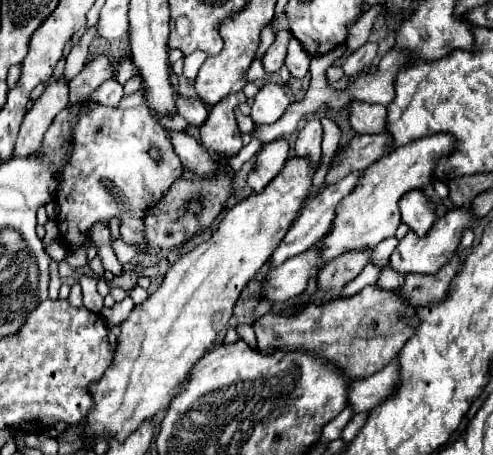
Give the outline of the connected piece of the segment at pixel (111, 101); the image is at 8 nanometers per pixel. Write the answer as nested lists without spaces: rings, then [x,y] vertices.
[[[108,79],[104,81],[92,95],[90,101],[98,101],[102,105],[110,105],[110,107],[118,107],[120,99],[122,99],[122,85],[116,79]]]

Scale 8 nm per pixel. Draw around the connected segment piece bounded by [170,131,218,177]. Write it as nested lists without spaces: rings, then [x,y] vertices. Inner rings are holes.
[[[170,131],[170,141],[182,165],[190,169],[194,175],[204,175],[204,177],[216,175],[218,165],[214,163],[212,155],[206,149],[202,149],[202,145],[192,135],[184,131]]]

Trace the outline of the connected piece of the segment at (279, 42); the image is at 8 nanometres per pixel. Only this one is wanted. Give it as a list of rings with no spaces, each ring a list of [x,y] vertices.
[[[278,31],[276,33],[274,45],[266,51],[266,55],[262,59],[262,65],[264,65],[266,73],[276,73],[284,65],[284,57],[286,57],[286,47],[288,47],[290,35],[292,35],[290,31]]]

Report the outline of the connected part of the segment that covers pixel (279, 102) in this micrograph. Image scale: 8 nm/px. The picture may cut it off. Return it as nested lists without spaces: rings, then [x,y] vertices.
[[[264,83],[258,95],[254,97],[250,117],[254,119],[254,123],[274,123],[276,119],[282,117],[288,105],[290,105],[290,99],[280,85]]]

